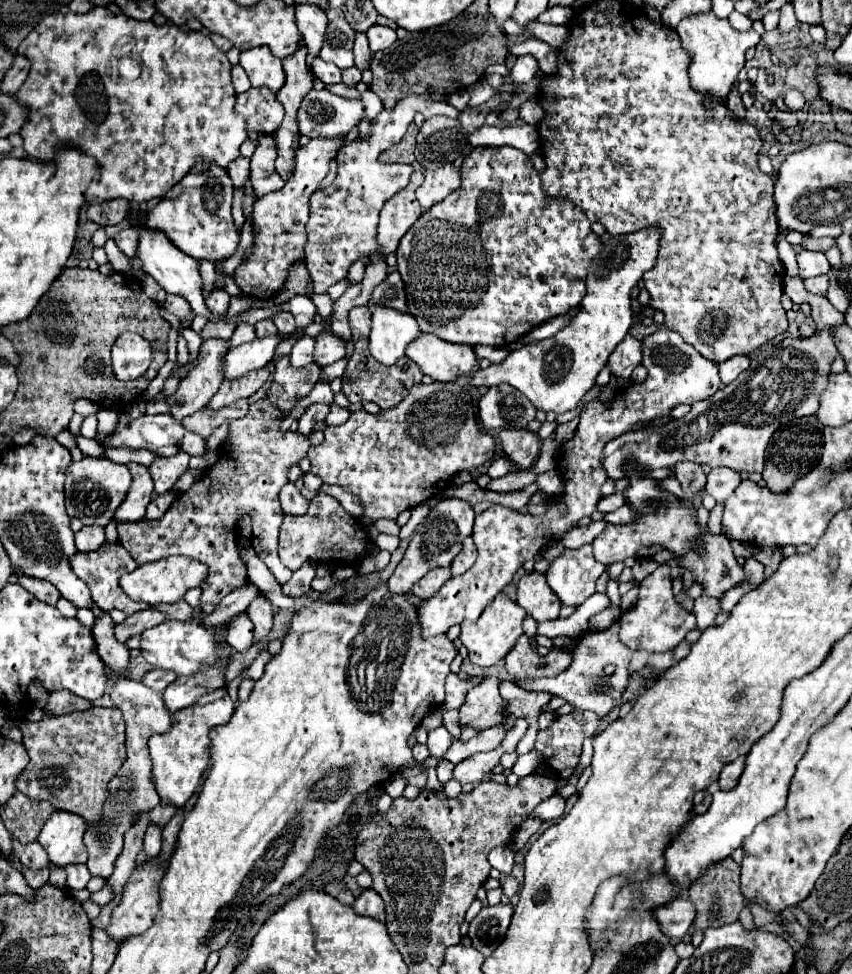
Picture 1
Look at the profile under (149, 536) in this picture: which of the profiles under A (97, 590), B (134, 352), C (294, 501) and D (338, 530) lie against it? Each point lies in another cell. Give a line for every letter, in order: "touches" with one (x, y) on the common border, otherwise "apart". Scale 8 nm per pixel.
A: touches (128, 553)
B: apart
C: touches (279, 499)
D: touches (277, 546)

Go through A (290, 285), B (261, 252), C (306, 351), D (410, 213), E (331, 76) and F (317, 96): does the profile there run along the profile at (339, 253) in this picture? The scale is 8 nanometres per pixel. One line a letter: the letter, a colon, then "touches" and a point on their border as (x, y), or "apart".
A: touches (309, 272)
B: touches (307, 221)
C: apart
D: touches (382, 208)
E: apart
F: touches (376, 115)

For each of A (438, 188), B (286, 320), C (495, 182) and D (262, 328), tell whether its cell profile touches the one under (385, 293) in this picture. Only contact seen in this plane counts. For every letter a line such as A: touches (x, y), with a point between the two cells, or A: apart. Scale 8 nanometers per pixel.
A: apart
B: apart
C: touches (404, 289)
D: apart

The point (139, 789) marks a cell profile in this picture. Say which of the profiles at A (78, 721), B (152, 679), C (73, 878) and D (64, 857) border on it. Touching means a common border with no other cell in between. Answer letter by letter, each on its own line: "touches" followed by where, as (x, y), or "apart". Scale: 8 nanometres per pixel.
A: touches (118, 770)
B: touches (151, 688)
C: touches (89, 871)
D: touches (83, 839)

